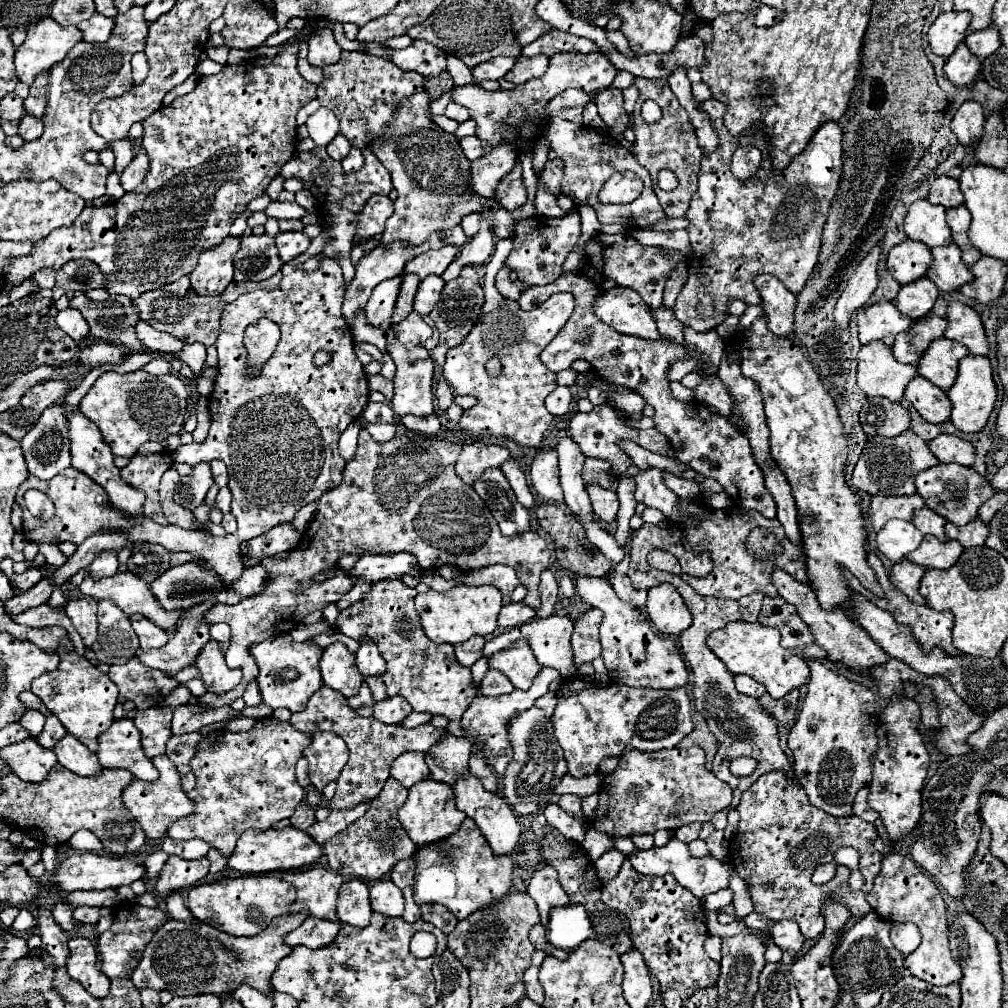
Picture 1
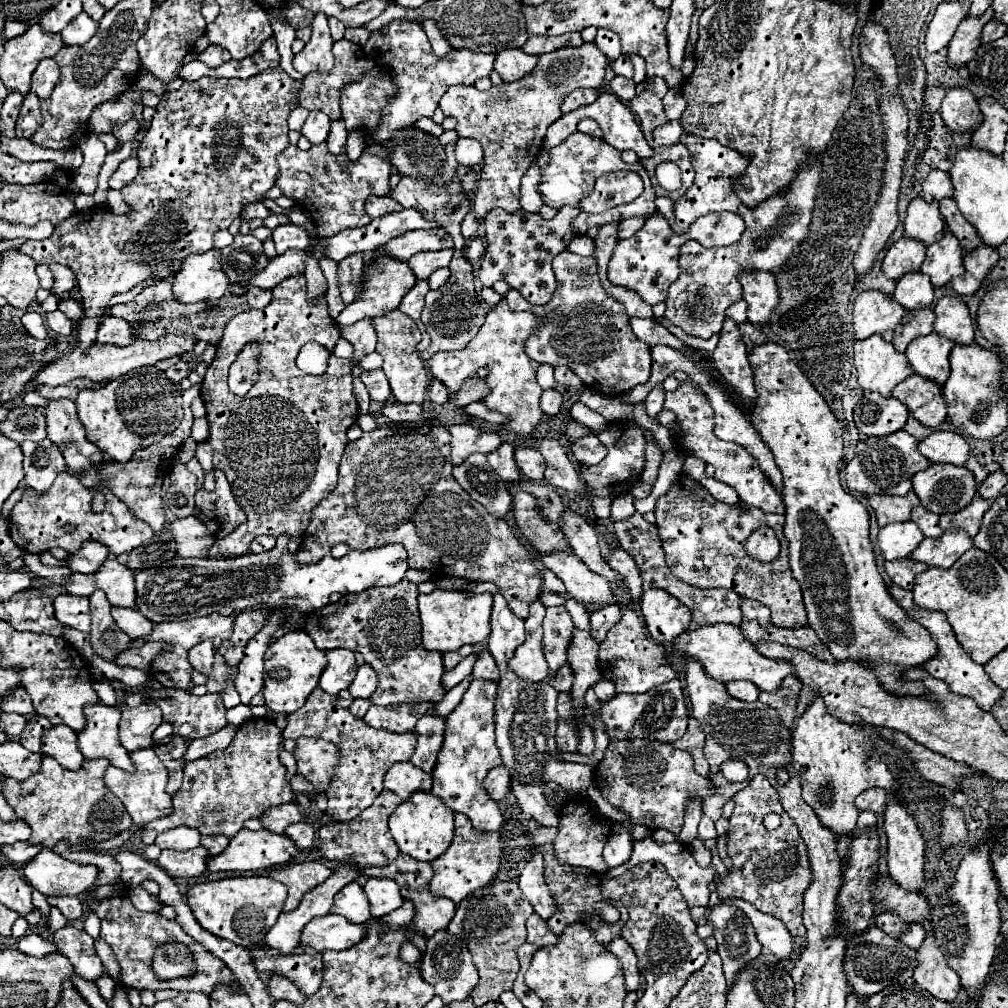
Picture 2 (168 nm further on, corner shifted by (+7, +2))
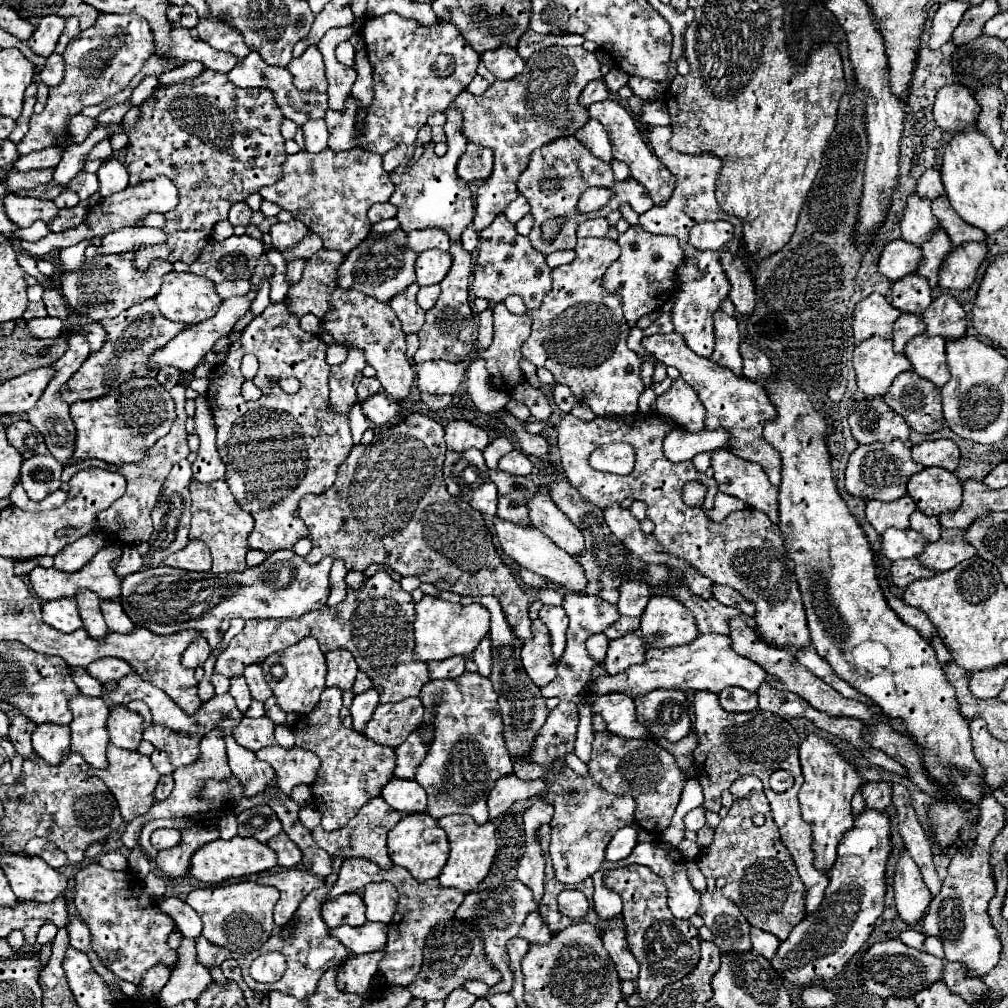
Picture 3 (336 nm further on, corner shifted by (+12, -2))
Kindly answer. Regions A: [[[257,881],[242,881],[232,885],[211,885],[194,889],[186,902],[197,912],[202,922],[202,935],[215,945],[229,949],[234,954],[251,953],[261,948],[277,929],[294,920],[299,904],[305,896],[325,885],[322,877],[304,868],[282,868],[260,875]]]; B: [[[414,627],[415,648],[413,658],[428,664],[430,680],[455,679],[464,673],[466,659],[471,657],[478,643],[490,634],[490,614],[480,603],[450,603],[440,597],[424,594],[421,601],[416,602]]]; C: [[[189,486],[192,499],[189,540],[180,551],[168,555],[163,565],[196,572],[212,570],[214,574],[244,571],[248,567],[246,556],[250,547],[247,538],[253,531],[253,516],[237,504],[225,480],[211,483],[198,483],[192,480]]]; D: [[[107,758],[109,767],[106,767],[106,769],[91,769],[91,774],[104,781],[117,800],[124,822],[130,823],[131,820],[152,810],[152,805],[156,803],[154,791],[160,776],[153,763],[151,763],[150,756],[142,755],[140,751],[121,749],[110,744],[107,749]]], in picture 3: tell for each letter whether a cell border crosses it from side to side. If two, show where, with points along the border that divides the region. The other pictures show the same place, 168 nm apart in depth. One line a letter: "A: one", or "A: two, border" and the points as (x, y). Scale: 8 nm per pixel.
A: two, border (256, 882), (272, 885), (278, 890), (279, 897), (273, 907), (273, 923), (275, 927)
B: two, border (466, 658), (455, 654), (440, 660), (430, 660), (427, 663)
C: two, border (189, 540), (197, 538), (205, 544), (211, 557), (212, 569)
D: one

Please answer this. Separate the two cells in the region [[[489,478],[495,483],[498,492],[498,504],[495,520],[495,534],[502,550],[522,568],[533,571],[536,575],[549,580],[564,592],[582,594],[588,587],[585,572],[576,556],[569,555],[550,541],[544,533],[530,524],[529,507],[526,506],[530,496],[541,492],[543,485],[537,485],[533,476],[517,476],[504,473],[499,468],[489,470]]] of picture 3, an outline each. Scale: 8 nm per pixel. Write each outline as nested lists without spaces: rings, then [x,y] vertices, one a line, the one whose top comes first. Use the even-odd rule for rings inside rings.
[[[499,468],[489,470],[489,478],[495,483],[498,492],[496,518],[532,527],[529,507],[526,504],[530,496],[541,492],[543,485],[537,485],[533,476],[510,475]]]
[[[496,518],[494,525],[495,534],[498,536],[498,543],[501,543],[502,550],[522,568],[544,577],[553,586],[560,587],[564,592],[584,593],[585,588],[588,587],[588,581],[576,556],[569,555],[569,553],[557,547],[544,533],[533,526],[525,527],[499,518]]]

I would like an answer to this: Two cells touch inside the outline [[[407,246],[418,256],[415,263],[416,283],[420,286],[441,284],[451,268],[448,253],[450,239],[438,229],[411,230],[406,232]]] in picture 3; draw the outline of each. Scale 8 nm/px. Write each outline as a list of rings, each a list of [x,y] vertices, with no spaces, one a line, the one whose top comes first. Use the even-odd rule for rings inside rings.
[[[438,229],[411,230],[406,232],[407,246],[410,251],[414,251],[417,256],[429,249],[448,251],[450,249],[450,239],[444,231]]]
[[[429,249],[420,253],[415,263],[416,283],[420,286],[441,284],[451,264],[452,257],[448,251]]]

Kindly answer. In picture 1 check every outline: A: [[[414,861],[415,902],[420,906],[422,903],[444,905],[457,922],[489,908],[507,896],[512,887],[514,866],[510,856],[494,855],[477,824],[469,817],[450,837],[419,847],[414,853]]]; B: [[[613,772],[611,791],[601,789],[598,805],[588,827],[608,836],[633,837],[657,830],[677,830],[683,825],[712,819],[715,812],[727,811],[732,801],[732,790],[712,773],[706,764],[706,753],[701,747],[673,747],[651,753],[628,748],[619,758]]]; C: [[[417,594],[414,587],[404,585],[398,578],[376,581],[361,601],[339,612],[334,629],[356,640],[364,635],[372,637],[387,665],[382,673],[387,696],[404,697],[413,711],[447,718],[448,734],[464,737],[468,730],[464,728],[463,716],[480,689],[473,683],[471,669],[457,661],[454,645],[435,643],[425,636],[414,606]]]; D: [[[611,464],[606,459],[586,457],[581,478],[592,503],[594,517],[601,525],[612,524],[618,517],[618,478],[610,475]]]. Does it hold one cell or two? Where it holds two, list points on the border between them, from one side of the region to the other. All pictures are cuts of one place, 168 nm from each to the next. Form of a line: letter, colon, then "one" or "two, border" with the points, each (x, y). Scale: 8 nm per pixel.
A: one
B: one
C: one
D: two, border (586, 485), (595, 482), (603, 488), (615, 491)

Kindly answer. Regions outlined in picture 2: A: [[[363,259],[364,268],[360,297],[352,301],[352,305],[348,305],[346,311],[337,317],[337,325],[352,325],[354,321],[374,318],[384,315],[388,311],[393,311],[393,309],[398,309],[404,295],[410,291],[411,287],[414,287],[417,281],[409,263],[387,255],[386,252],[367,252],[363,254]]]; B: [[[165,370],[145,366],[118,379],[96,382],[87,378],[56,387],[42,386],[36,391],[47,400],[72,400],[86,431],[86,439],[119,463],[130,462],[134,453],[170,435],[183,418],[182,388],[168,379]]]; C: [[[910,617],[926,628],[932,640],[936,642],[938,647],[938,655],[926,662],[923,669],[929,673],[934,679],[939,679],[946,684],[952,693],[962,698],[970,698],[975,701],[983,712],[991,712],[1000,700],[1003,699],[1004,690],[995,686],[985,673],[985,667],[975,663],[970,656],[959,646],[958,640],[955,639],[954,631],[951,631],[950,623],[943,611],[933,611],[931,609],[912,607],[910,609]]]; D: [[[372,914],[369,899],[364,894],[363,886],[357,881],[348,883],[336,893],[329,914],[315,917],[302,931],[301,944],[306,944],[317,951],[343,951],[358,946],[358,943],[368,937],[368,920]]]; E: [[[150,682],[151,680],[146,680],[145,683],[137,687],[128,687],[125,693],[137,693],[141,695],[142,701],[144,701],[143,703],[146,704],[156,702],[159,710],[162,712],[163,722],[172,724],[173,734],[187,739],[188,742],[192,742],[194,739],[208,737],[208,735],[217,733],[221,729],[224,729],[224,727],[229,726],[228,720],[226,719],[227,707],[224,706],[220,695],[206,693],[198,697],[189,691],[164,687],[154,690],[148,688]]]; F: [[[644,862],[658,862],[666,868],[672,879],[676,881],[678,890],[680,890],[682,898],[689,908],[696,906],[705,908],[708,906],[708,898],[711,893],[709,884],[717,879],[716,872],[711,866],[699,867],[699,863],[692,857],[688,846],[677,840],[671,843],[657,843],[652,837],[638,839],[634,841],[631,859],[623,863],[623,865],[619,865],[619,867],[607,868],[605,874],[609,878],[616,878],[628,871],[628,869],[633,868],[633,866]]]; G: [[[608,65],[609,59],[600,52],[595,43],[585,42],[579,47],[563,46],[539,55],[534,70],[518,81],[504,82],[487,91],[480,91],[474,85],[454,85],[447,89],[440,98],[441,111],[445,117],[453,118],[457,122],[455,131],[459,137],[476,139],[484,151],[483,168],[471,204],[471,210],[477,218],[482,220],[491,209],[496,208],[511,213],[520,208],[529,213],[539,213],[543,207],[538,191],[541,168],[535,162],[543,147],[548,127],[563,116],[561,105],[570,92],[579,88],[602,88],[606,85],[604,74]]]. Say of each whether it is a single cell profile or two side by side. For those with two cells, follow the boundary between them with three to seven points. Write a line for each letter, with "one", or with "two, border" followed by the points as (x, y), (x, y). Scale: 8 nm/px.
A: one
B: two, border (109, 380), (100, 387), (83, 389), (76, 396), (75, 400)
C: one
D: two, border (329, 914), (341, 914), (351, 922), (366, 924)
E: one
F: one
G: two, border (534, 161), (520, 180), (520, 207)

